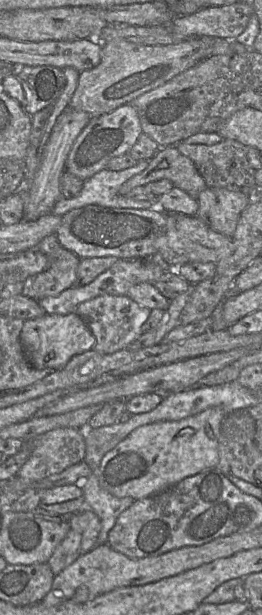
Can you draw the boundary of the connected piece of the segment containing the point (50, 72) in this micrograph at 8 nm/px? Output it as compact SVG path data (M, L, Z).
M52 65L21 66L16 76L25 92L23 108L30 116L53 104L66 85L63 69Z

